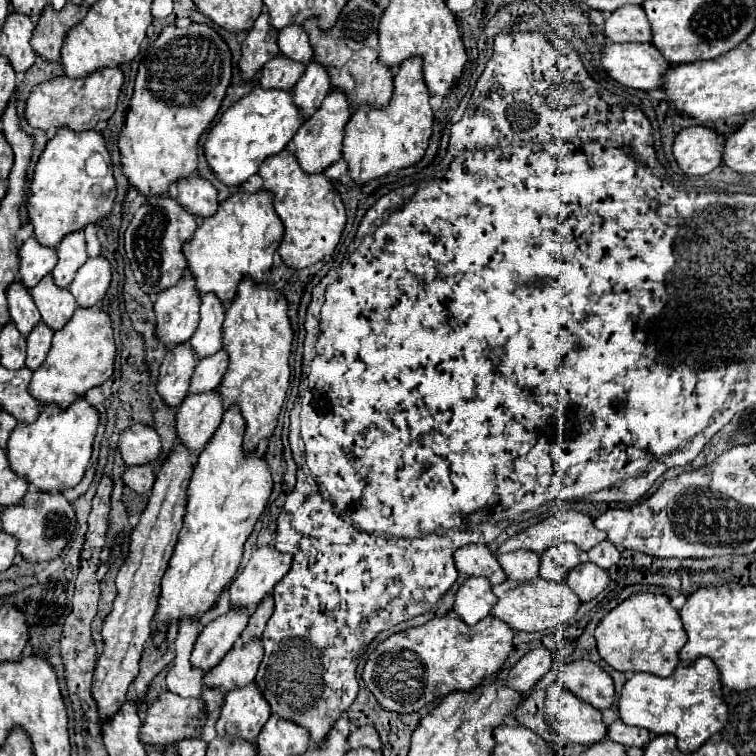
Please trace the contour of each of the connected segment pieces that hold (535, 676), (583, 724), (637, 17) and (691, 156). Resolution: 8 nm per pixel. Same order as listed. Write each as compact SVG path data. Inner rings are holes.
M546 646L530 650L520 658L516 666L506 676L506 684L516 688L518 692L528 692L554 664L554 652Z
M560 678L548 688L544 712L546 722L570 742L592 746L606 738L606 724L602 722L602 714L570 694Z
M622 6L604 24L604 36L612 42L652 42L652 30L642 6Z
M710 126L684 128L674 140L674 156L686 174L708 174L722 164L724 138Z

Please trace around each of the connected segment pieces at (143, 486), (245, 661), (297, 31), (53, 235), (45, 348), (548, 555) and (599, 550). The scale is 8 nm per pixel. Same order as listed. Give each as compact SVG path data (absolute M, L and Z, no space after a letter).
M144 464L144 466L130 466L124 476L122 476L124 484L132 490L136 490L138 494L148 494L152 490L152 484L156 480L156 474L154 474L154 468L150 464Z
M260 640L232 648L224 656L224 660L204 676L204 686L228 692L254 682L262 656L264 656L264 648Z
M286 26L286 30L280 30L278 46L282 54L304 64L308 64L314 54L314 50L310 50L310 38L306 38L302 26Z
M66 126L58 128L38 158L28 196L28 218L34 224L38 242L56 248L66 234L106 218L112 210L114 196L111 156L106 150L104 134L98 130L74 132L66 130Z
M40 322L38 326L34 326L34 330L28 334L28 358L26 358L26 366L36 370L48 356L50 352L50 342L52 342L52 330Z
M566 542L562 546L554 546L546 552L542 552L542 564L540 564L540 576L544 580L562 582L566 580L566 574L582 562L582 550L572 546L572 542Z
M604 540L604 542L596 544L592 550L588 550L588 560L598 564L600 568L608 570L610 566L614 566L620 560L620 550L610 540Z

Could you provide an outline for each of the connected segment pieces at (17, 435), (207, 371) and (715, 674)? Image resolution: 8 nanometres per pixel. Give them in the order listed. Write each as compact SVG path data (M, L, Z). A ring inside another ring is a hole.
M78 398L78 402L70 406L70 410L58 410L58 406L44 406L34 424L22 426L22 422L18 422L16 428L12 430L8 440L8 460L12 470L20 476L26 476L28 482L42 492L62 492L64 488L76 486L90 464L92 442L94 442L98 424L100 424L100 412L86 398Z
M218 350L218 354L212 354L206 360L202 358L194 370L194 376L190 382L190 392L214 390L220 384L222 374L226 374L228 364L230 364L230 358L226 356L226 350Z
M710 658L680 662L672 676L660 678L648 672L634 674L620 694L620 718L630 726L640 726L652 734L674 734L682 752L698 750L712 734L728 722L728 704L722 694L720 672Z

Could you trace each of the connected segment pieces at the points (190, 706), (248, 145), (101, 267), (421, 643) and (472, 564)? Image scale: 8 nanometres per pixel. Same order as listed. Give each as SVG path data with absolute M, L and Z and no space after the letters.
M164 692L148 708L146 718L142 722L142 730L140 730L140 740L148 744L160 744L166 748L182 738L202 738L206 722L208 722L208 714L200 698L184 698L172 692Z
M256 86L250 94L242 96L232 104L220 118L220 122L208 132L204 150L210 168L216 172L218 180L228 186L244 184L252 174L258 174L264 158L278 154L292 140L296 130L302 126L304 116L294 106L292 90L262 90Z
M94 256L84 262L76 272L76 278L68 286L80 306L96 306L112 282L112 266L108 258Z
M442 616L386 638L370 654L362 678L386 710L408 714L452 690L472 690L504 666L512 648L510 626L494 616L486 616L472 628L460 618Z
M466 544L456 550L454 560L460 574L486 576L492 584L502 584L506 580L496 554L486 544Z

